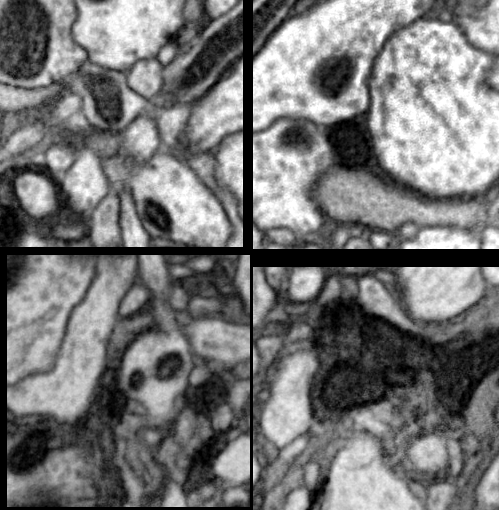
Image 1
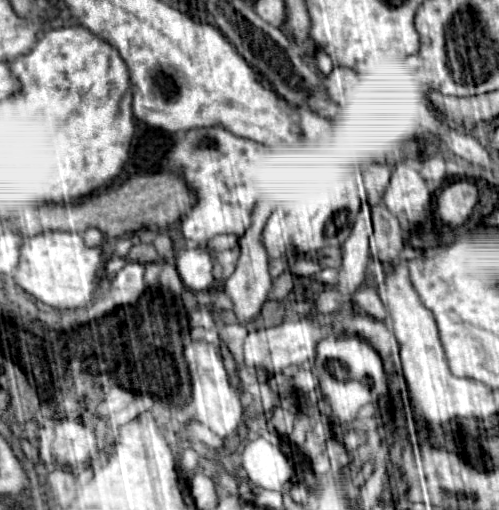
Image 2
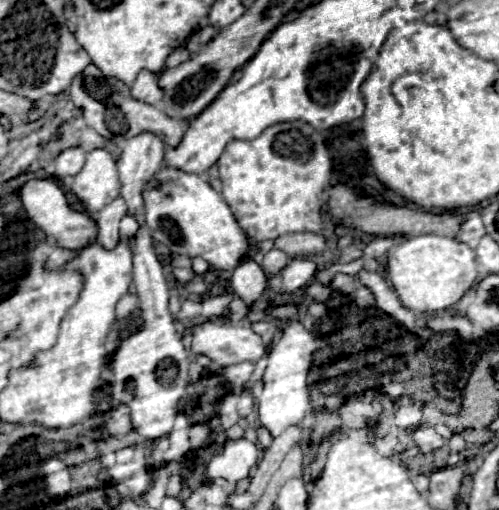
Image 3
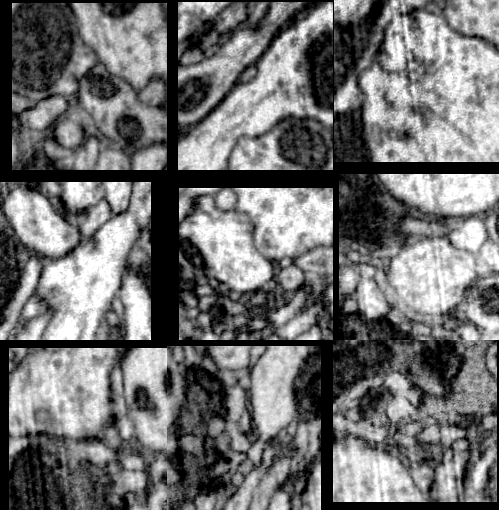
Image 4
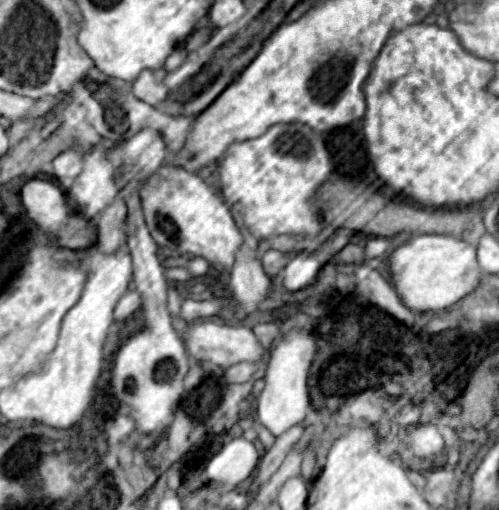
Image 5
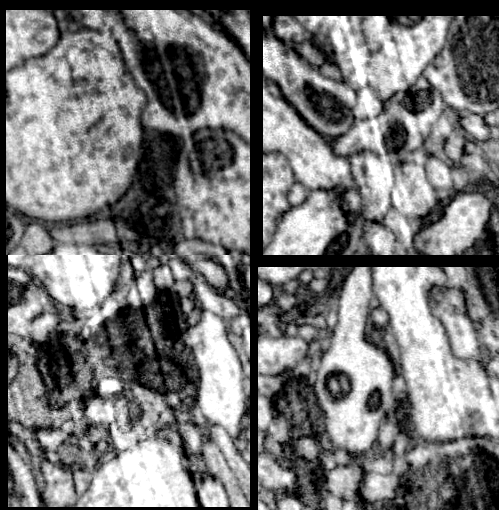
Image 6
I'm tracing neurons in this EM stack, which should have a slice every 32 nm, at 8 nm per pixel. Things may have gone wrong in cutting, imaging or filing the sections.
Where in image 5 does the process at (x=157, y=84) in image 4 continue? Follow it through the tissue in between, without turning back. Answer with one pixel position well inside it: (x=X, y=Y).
(x=150, y=87)

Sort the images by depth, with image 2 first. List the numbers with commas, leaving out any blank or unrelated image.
2, 1, 5, 3, 6, 4

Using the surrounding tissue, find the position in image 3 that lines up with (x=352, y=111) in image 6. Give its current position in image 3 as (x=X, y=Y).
(x=159, y=96)

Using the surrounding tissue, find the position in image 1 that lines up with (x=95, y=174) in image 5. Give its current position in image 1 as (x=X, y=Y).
(x=88, y=165)

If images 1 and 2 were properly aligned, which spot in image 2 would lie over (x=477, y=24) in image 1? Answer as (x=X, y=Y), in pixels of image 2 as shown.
(x=24, y=31)

